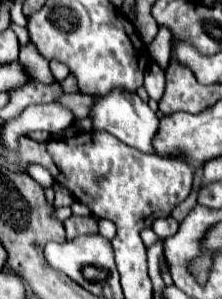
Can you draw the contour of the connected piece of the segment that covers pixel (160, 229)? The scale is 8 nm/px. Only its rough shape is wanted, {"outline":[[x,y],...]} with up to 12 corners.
{"outline":[[173,217],[153,221],[151,229],[159,239],[175,235],[177,223]]}

